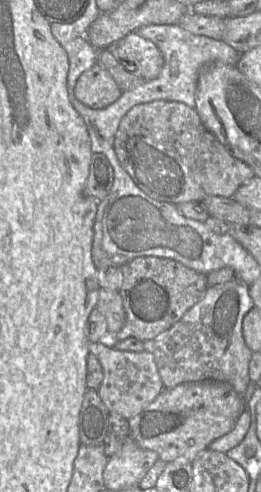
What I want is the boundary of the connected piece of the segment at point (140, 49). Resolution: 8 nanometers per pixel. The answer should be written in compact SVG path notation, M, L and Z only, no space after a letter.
M136 32L129 33L106 50L112 52L142 82L158 77L164 65L163 54L157 45Z

